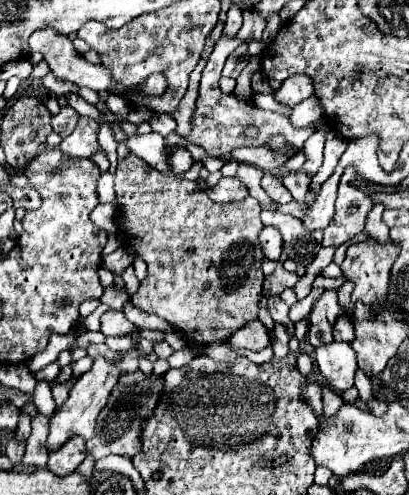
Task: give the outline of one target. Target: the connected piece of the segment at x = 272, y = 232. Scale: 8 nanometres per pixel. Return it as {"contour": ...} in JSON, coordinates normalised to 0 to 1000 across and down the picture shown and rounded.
{"contour":[[[648,461],[648,465],[633,473],[633,485],[638,485],[643,513],[648,513],[658,525],[682,529],[682,517],[687,517],[687,505],[692,505],[687,469],[677,469],[677,461]]]}

